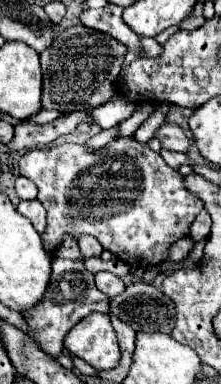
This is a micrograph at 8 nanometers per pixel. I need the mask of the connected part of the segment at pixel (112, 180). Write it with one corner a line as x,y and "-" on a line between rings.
135,138
111,140
103,150
97,150
97,152
93,152
93,150
89,150
87,146
81,146
81,144
59,144
59,146
55,146
55,148
29,150
29,152
25,152
25,154
21,156
21,160
19,160
19,172
21,172
21,176
29,178
29,180
39,188
37,200
39,200
39,202
45,206
45,210
47,210
47,228
45,228
45,232
41,234
43,246
45,246
45,252
47,252
47,254
53,254
53,252
63,244
63,240
65,240
67,236
71,236
71,238
77,240
79,236
89,234
89,236
95,236
95,238
103,244
105,250
109,250
113,256
117,256
119,260
123,260
125,264
129,264
129,266
133,266
133,268
155,266
155,264
161,264
161,262
167,260
169,248
171,248
179,238
189,236
189,228
191,228
193,220
195,220
197,214
203,210
203,202
201,202
199,198
195,198
195,196
185,188
183,176
181,176
177,170
173,170
171,166
167,166
165,160
161,158
161,154
153,152
147,144
141,144
141,142
137,142

